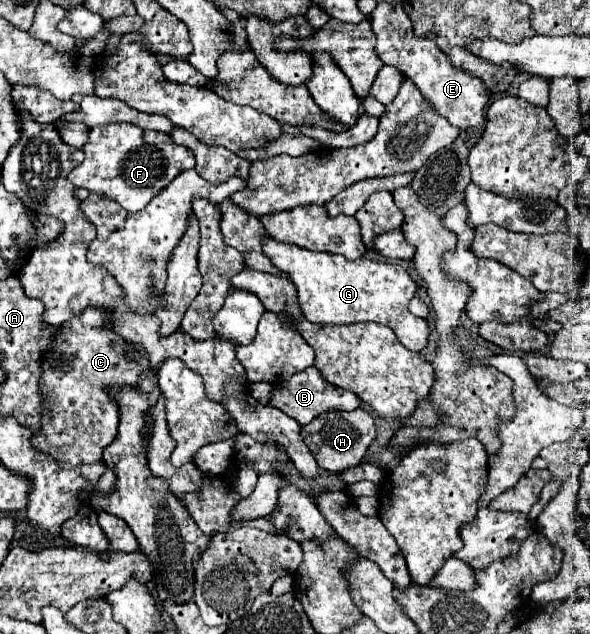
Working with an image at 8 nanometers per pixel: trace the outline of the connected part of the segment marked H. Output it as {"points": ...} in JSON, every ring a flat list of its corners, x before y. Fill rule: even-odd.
{"points":[[365,409,327,411,315,417,311,423,307,423,301,435,321,469,331,471,331,473,343,473,345,469,351,469,363,463,363,457,369,445,375,441,375,423,373,423,373,417]]}

